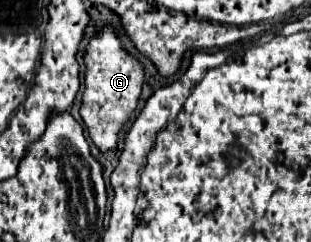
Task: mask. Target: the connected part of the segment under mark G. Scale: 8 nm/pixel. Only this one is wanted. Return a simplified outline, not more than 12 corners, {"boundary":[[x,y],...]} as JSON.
{"boundary":[[101,26],[83,52],[81,118],[113,150],[145,68]]}

